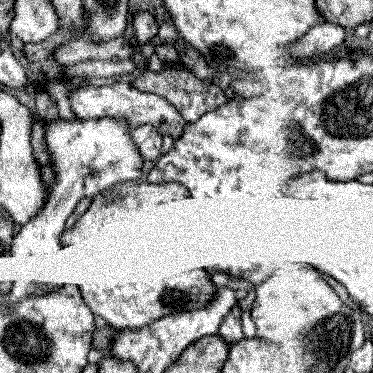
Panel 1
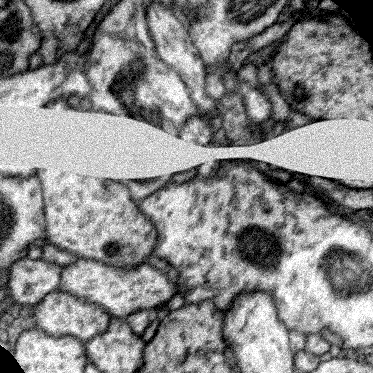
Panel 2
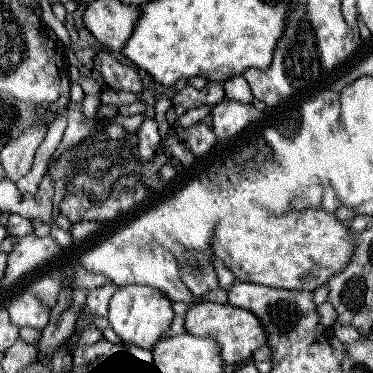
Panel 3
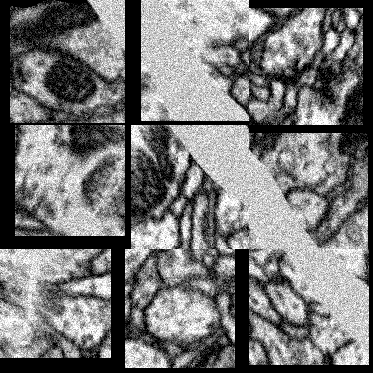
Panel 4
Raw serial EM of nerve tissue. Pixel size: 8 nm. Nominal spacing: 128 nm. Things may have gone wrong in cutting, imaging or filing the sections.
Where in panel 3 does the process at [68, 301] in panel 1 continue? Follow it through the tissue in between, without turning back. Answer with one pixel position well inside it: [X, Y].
[303, 360]

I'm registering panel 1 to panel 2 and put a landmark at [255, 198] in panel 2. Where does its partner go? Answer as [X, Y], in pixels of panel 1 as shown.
[237, 130]

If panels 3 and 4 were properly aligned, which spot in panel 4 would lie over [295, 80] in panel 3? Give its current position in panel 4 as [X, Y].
[85, 84]

